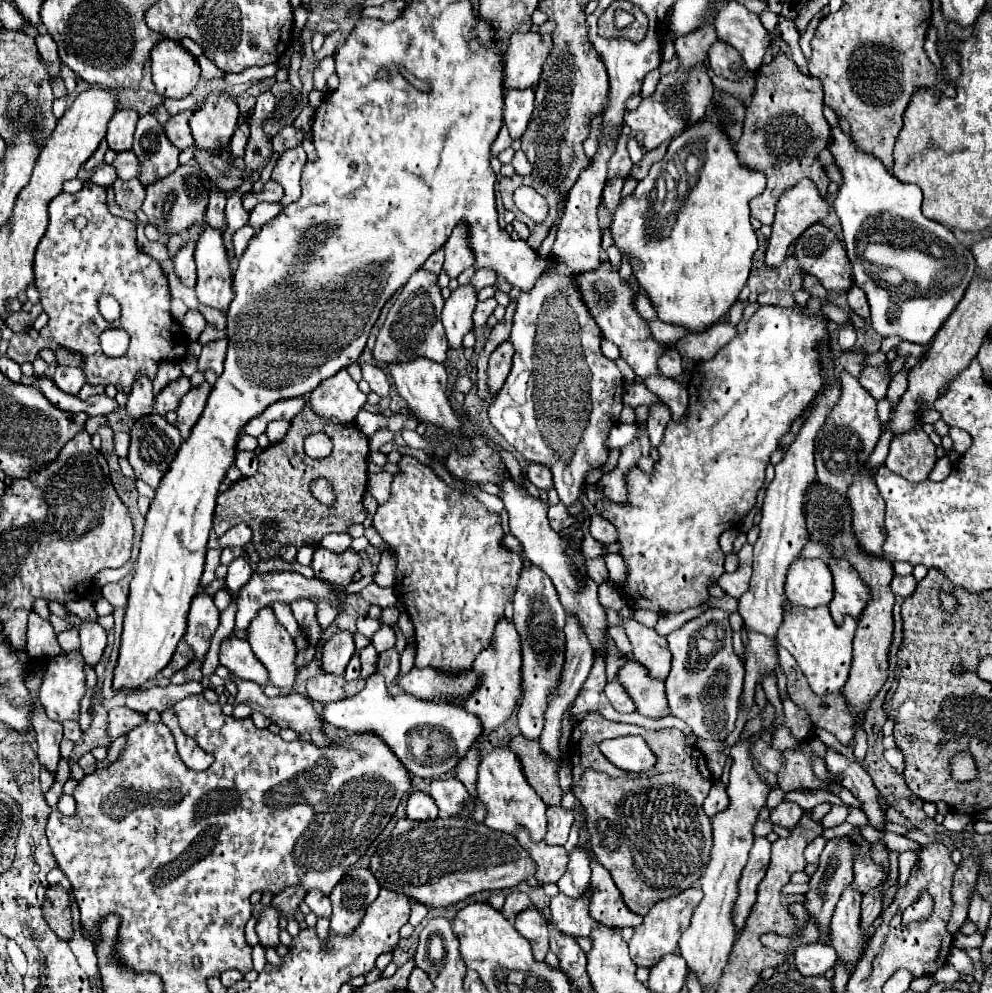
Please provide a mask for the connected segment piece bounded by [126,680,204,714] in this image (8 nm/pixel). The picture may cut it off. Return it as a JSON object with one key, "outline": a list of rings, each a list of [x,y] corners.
{"outline":[[[184,682],[180,686],[166,686],[166,688],[160,688],[160,686],[150,686],[150,688],[138,688],[138,690],[132,690],[128,692],[126,696],[126,706],[136,710],[136,712],[150,712],[150,710],[158,710],[162,712],[164,708],[172,708],[176,702],[180,702],[182,698],[186,696],[192,696],[192,694],[202,694],[204,686],[202,682]]]}

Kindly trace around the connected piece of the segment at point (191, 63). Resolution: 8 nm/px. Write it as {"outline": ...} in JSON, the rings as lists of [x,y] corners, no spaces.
{"outline":[[[162,40],[152,48],[152,82],[160,96],[186,98],[200,80],[196,58],[176,40]]]}

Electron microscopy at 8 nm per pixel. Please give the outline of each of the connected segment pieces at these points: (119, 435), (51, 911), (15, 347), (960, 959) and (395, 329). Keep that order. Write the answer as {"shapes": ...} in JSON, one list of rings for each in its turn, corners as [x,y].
{"shapes":[[[[116,432],[114,434],[114,448],[116,448],[118,456],[126,456],[128,454],[128,444],[130,444],[130,438],[128,438],[126,432]]],[[[56,884],[48,888],[48,898],[44,902],[44,918],[62,940],[70,940],[74,934],[74,918],[72,918],[72,900],[68,892]]],[[[12,338],[10,340],[10,346],[8,346],[8,352],[6,356],[10,360],[14,360],[16,364],[24,364],[24,362],[34,362],[36,354],[46,348],[46,346],[52,346],[54,342],[52,340],[46,340],[46,338]]],[[[952,948],[952,954],[948,956],[948,962],[960,972],[960,974],[972,974],[974,972],[974,962],[972,958],[960,950],[960,948]]],[[[416,270],[404,288],[398,294],[398,300],[392,304],[384,328],[378,334],[374,346],[374,358],[378,362],[404,362],[408,358],[424,356],[434,362],[444,362],[448,352],[448,340],[444,338],[444,326],[440,322],[440,314],[444,308],[444,298],[440,294],[438,276],[430,270]]]]}

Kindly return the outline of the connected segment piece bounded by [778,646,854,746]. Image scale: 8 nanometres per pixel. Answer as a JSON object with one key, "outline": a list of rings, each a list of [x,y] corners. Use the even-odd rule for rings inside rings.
{"outline":[[[782,646],[778,648],[778,658],[780,658],[780,666],[782,666],[782,672],[786,674],[786,680],[788,680],[788,696],[792,698],[792,702],[802,708],[810,722],[816,726],[816,728],[822,728],[822,730],[828,730],[832,732],[840,744],[844,746],[850,746],[852,744],[852,738],[854,738],[854,718],[850,718],[850,712],[848,712],[848,706],[846,706],[846,698],[842,692],[836,692],[836,694],[826,694],[826,696],[818,696],[812,692],[812,688],[808,686],[804,674],[800,674],[800,668],[796,666],[796,660],[792,658],[792,654],[788,654],[788,650],[784,650]]]}

